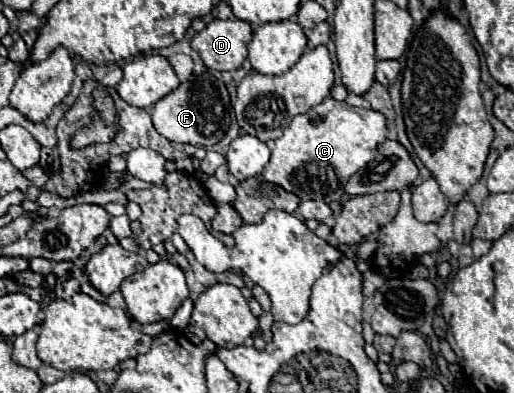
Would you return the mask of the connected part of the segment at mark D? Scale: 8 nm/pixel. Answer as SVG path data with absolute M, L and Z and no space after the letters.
M215 19L193 37L191 47L209 69L233 71L243 65L251 35L253 31L247 21Z

